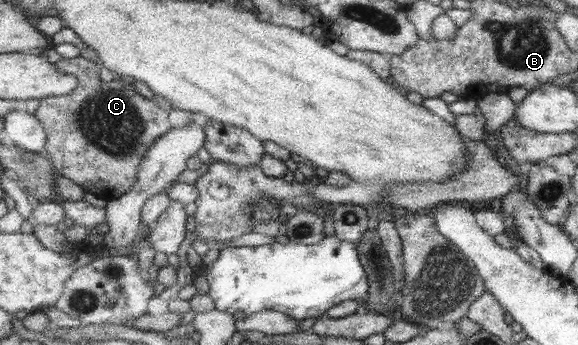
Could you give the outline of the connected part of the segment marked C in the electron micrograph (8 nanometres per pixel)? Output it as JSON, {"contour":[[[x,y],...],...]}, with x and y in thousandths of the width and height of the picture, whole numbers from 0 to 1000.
{"contour":[[[142,162],[111,168],[99,186],[100,203],[121,214],[137,232],[135,255],[121,275],[73,287],[61,336],[76,359],[83,391],[78,446],[92,467],[99,501],[121,516],[149,554],[185,583],[218,565],[237,530],[244,467],[258,449],[258,432],[277,397],[298,377],[291,322],[284,322],[268,290],[251,284],[237,267],[230,243],[196,229],[182,241],[173,223],[175,183]]]}

